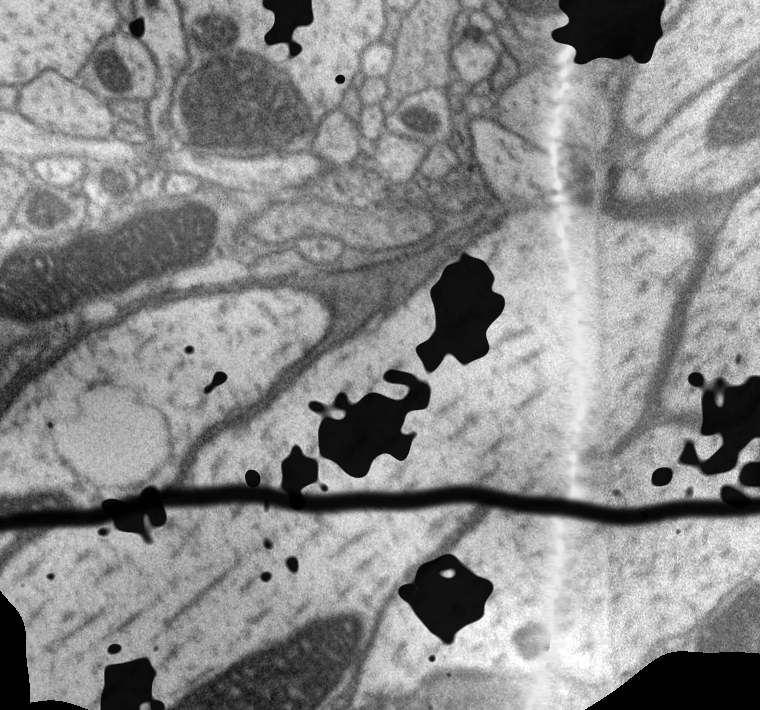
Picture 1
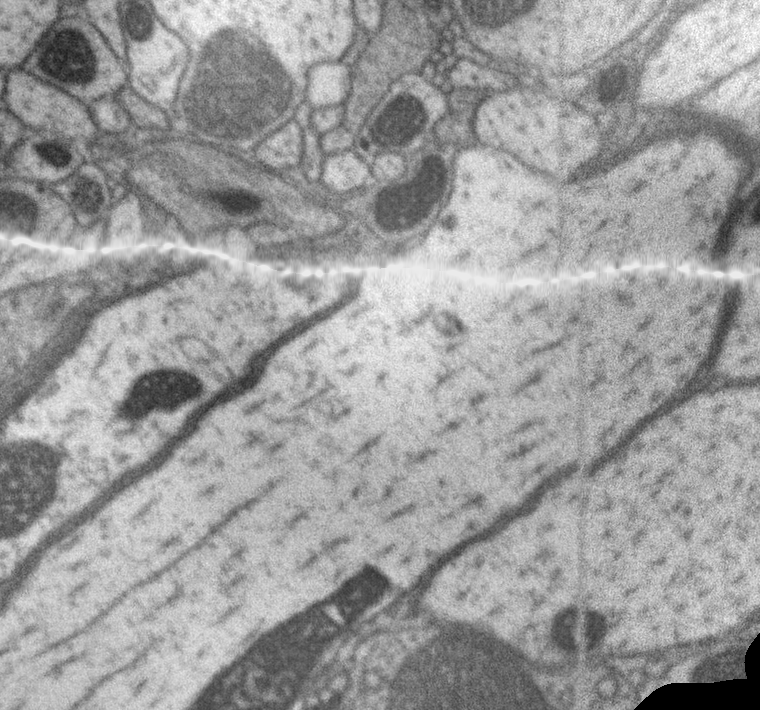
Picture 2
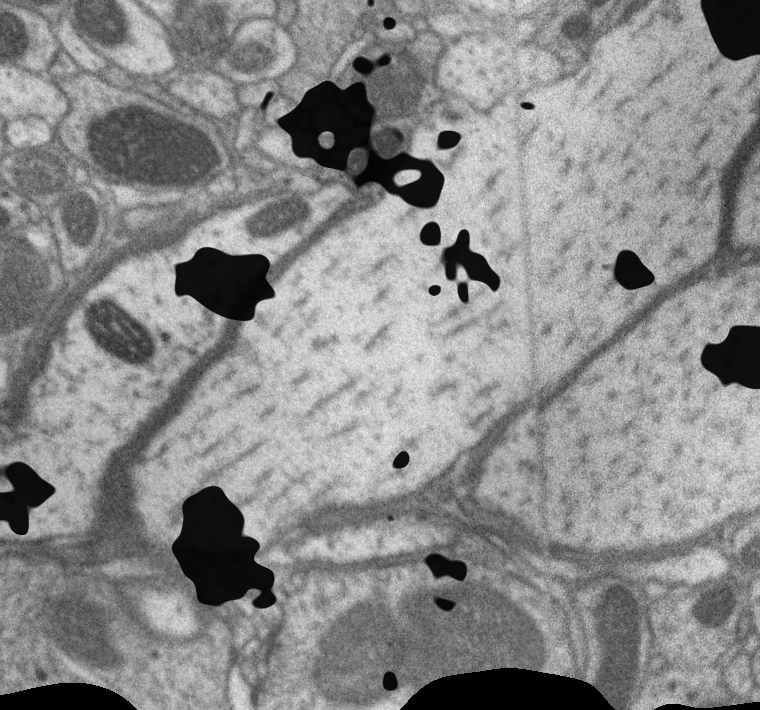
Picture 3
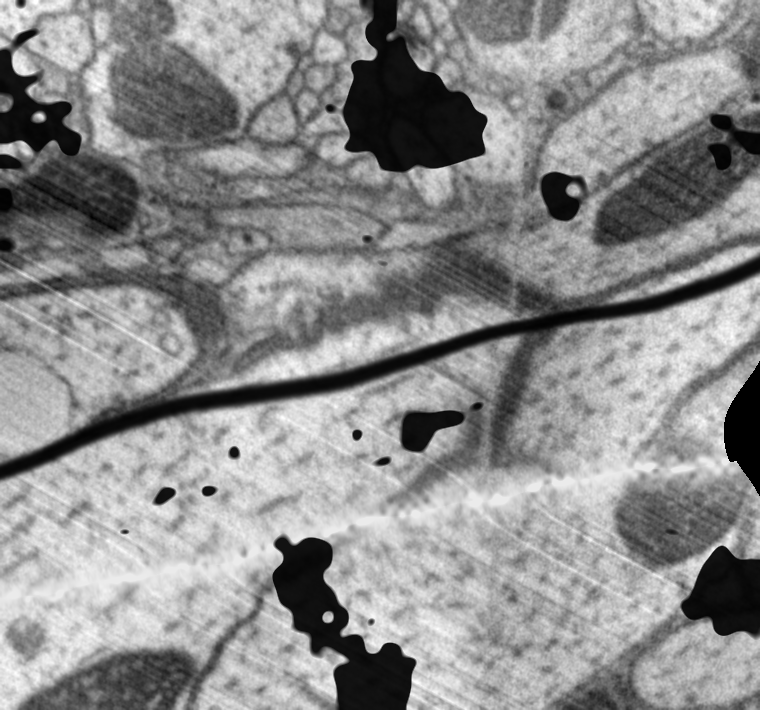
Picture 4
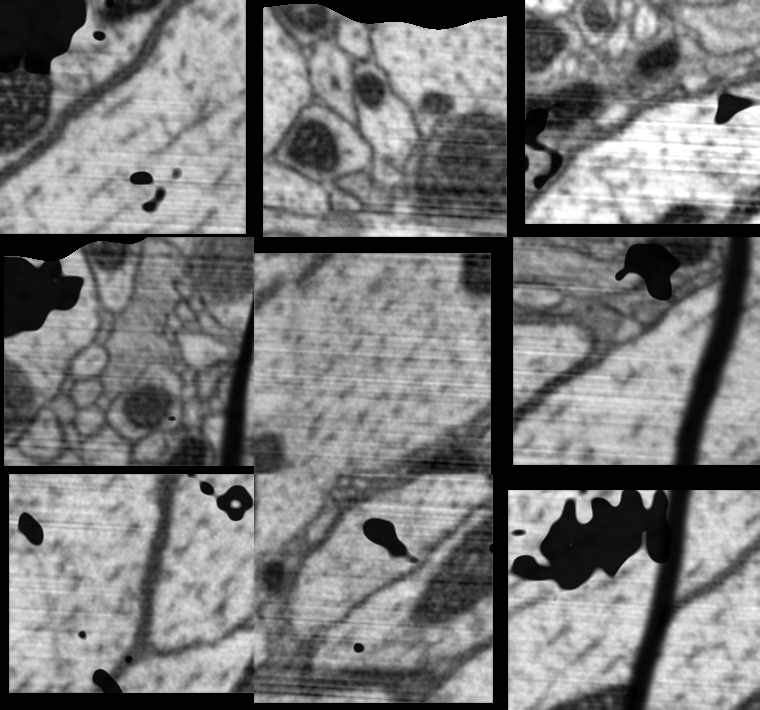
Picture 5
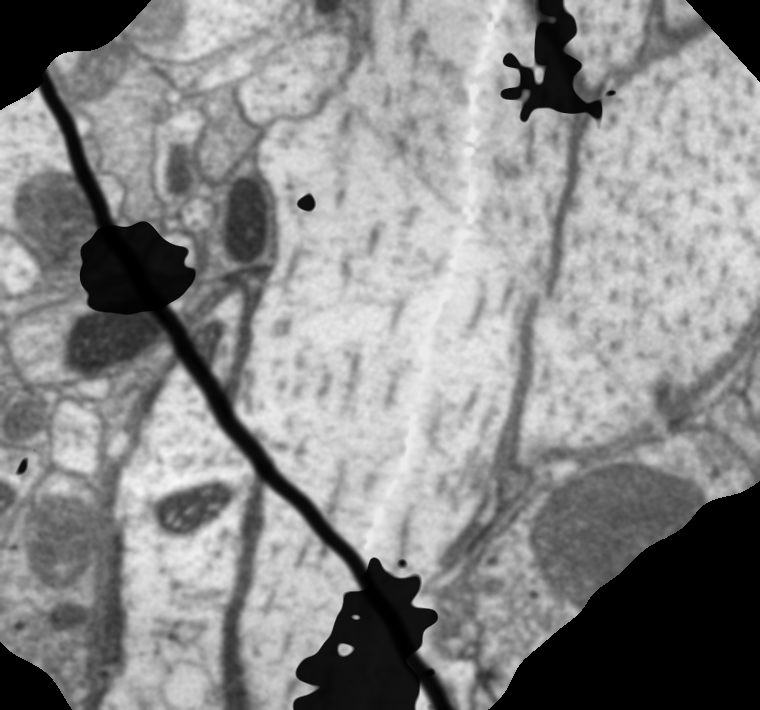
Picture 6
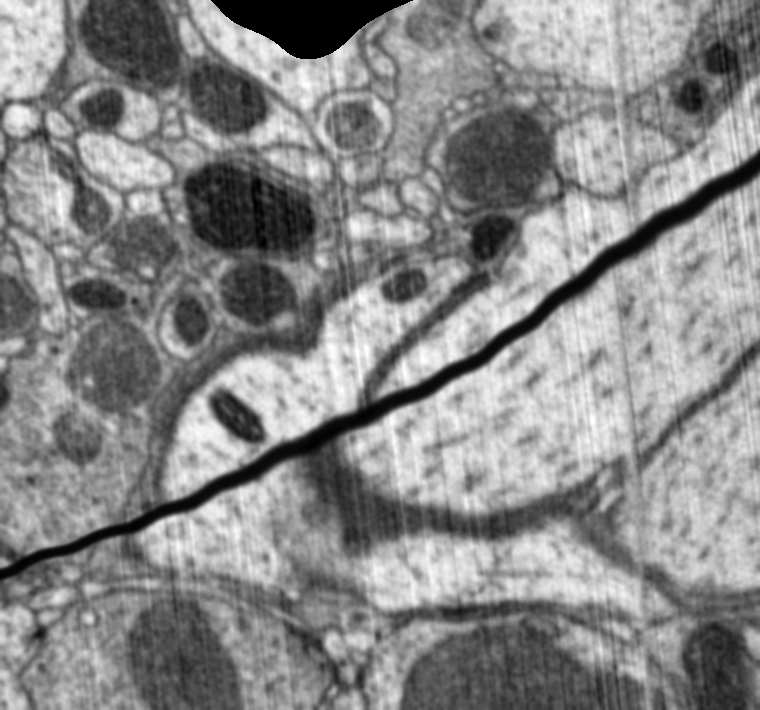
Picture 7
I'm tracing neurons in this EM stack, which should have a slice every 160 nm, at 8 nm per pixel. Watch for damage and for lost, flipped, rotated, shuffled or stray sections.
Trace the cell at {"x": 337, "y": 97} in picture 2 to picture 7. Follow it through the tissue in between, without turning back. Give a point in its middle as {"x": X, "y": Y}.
{"x": 352, "y": 122}

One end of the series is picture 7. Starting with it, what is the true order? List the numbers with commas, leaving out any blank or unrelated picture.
7, 3, 6, 2, 5, 1, 4

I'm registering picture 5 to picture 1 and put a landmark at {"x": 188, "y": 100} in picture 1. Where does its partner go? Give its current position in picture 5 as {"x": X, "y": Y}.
{"x": 401, "y": 175}

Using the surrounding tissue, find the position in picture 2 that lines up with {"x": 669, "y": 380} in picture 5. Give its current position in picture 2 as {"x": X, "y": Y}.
{"x": 404, "y": 335}

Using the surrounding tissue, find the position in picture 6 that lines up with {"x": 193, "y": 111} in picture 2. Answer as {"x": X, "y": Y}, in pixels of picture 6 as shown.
{"x": 50, "y": 279}

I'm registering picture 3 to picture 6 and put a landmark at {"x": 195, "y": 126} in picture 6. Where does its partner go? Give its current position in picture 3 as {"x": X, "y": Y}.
{"x": 391, "y": 49}

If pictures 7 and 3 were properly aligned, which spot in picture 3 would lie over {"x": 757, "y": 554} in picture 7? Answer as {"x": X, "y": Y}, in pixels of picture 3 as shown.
{"x": 658, "y": 490}

